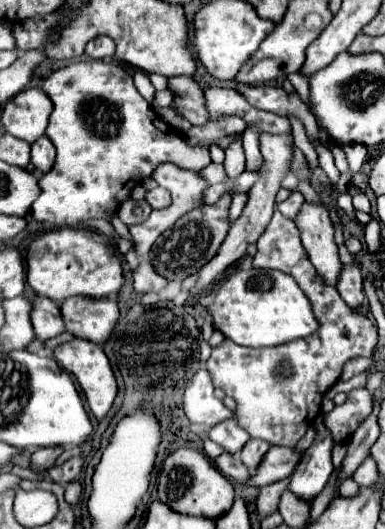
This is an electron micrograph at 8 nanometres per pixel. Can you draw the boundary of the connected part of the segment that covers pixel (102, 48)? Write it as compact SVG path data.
M97 37L97 39L93 39L93 41L87 43L85 55L91 57L91 59L113 57L115 55L115 43L113 43L111 37Z

